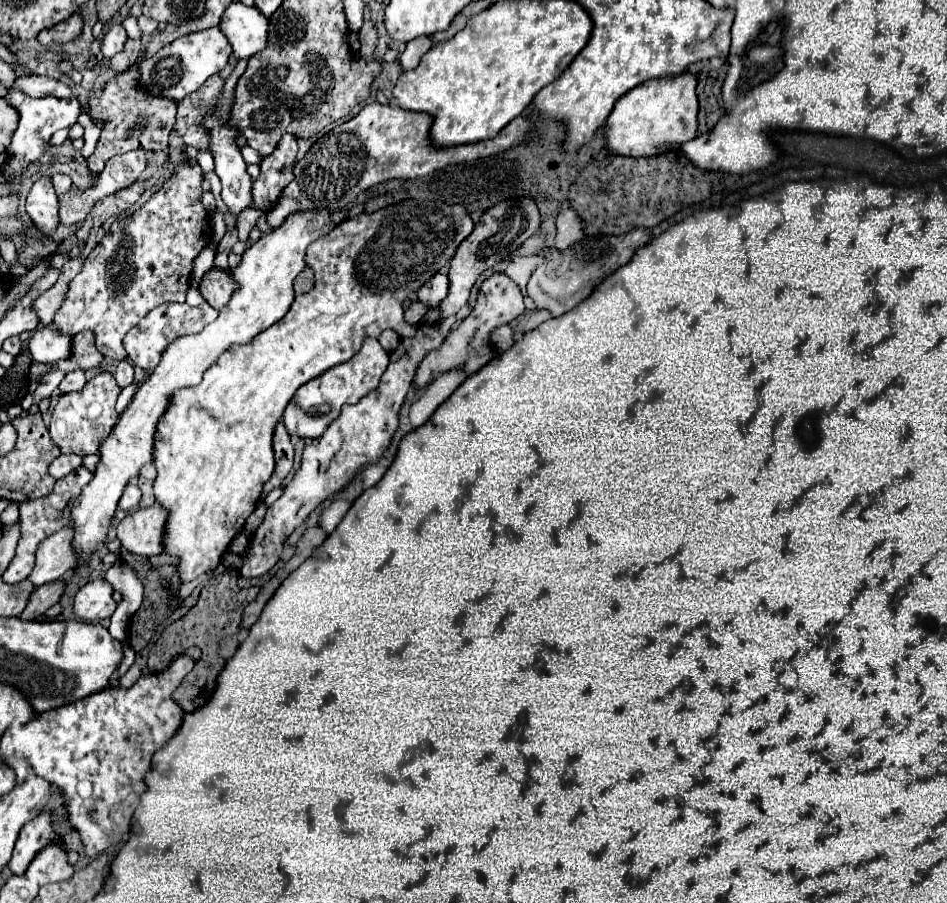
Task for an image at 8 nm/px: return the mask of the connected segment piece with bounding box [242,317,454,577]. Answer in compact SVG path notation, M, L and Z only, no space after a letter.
M454 317L442 321L440 325L420 323L416 329L416 335L404 337L398 349L390 353L390 365L386 373L382 375L378 389L374 389L374 393L368 393L366 397L362 397L362 401L354 405L344 405L340 417L328 425L326 433L322 433L322 437L310 441L304 447L300 469L296 471L294 479L284 487L284 493L280 495L280 499L266 511L262 525L254 533L252 545L244 555L244 567L242 567L244 577L258 577L270 571L280 559L284 539L292 535L292 531L298 525L302 525L306 517L322 501L326 501L328 495L334 495L344 485L348 485L348 481L354 477L358 467L370 463L372 457L382 455L382 451L390 445L390 439L398 427L398 411L412 385L412 379L416 375L420 361L432 349L438 349L444 343L446 335L450 333L452 323L454 323Z

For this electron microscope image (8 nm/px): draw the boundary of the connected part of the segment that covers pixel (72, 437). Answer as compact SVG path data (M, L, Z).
M98 373L84 385L82 391L62 395L60 403L52 413L52 423L48 427L50 437L52 441L56 441L61 453L80 456L99 453L100 441L110 434L112 427L118 421L118 415L114 413L114 403L118 395L120 395L120 387L116 385L116 379L110 373Z

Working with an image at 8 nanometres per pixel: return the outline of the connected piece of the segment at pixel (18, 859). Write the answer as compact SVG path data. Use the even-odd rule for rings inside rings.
M42 813L34 821L28 821L20 831L12 859L8 863L10 871L14 875L22 875L28 869L30 861L36 857L36 853L46 849L46 845L52 845L57 841L64 842L58 838L60 836L52 833L52 827L50 827L50 813Z

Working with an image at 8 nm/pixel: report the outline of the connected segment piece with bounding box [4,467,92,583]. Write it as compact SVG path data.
M80 467L76 471L72 471L70 475L66 475L64 479L56 481L56 487L50 495L42 497L42 499L34 499L34 501L24 501L20 503L20 529L22 529L22 537L18 541L18 549L16 549L16 557L12 559L10 567L4 573L4 579L8 583L18 583L22 579L26 579L30 575L30 571L34 569L34 553L40 545L40 541L44 541L46 537L50 537L52 533L56 533L58 529L70 525L70 511L68 505L72 503L72 499L76 499L82 491L84 485L88 485L92 479L92 473L86 467Z

